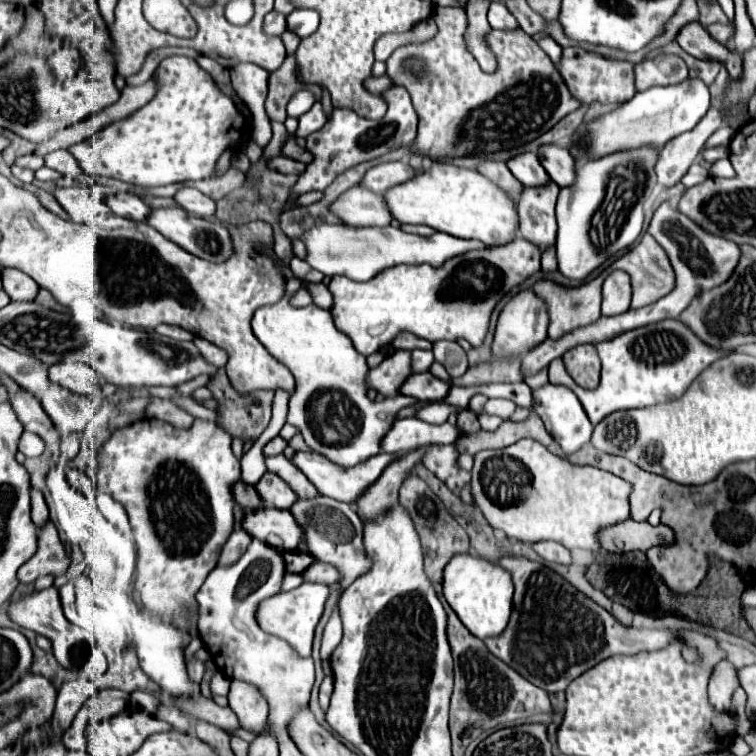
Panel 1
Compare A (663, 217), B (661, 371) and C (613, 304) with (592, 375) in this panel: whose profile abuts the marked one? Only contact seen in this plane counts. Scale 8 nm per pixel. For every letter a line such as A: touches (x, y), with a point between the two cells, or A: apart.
A: touches (577, 345)
B: touches (580, 384)
C: apart

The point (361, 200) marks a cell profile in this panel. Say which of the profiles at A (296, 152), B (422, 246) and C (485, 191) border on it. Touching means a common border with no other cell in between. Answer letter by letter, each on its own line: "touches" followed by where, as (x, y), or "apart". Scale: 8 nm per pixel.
A: apart
B: touches (363, 225)
C: touches (385, 207)

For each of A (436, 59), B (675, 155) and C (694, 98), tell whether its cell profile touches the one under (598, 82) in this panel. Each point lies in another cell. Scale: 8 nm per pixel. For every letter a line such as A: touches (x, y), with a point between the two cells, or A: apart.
A: touches (566, 84)
B: apart
C: touches (630, 98)

